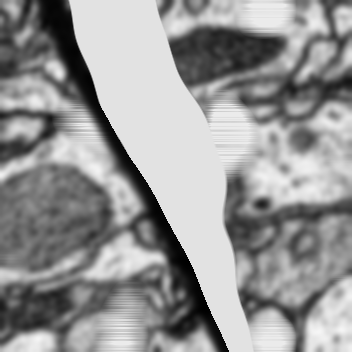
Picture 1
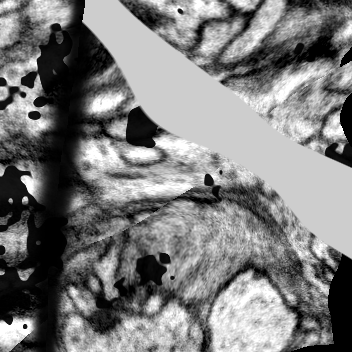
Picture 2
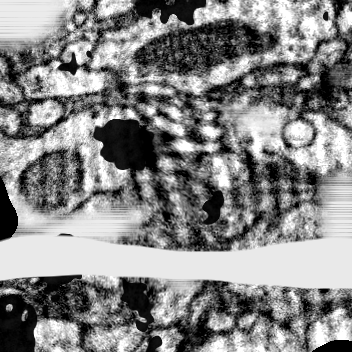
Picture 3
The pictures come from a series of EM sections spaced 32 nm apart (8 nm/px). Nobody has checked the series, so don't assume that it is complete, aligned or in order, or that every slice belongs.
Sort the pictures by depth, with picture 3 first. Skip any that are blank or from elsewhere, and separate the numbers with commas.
3, 2, 1

